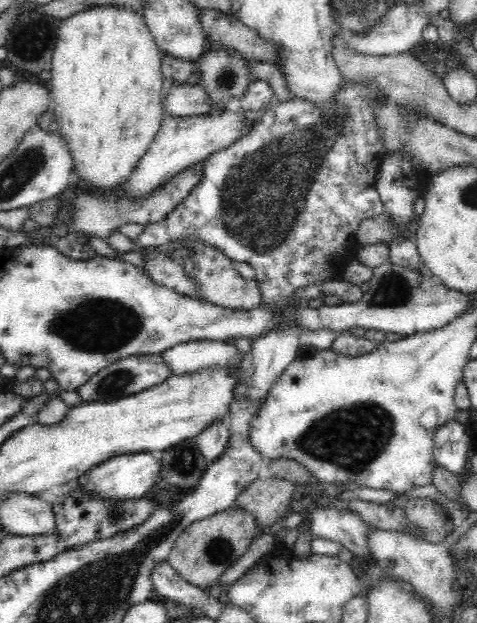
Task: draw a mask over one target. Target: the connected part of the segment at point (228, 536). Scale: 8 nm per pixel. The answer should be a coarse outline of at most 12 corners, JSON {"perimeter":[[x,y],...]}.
{"perimeter":[[232,507],[189,524],[166,562],[214,588],[258,534]]}

